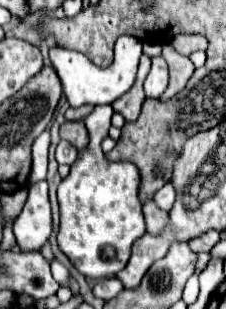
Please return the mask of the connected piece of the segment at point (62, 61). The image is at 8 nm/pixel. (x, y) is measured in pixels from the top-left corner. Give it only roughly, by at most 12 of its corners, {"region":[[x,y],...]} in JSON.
{"region":[[116,41],[114,63],[50,47],[70,107],[102,105],[136,81],[142,41]]}

